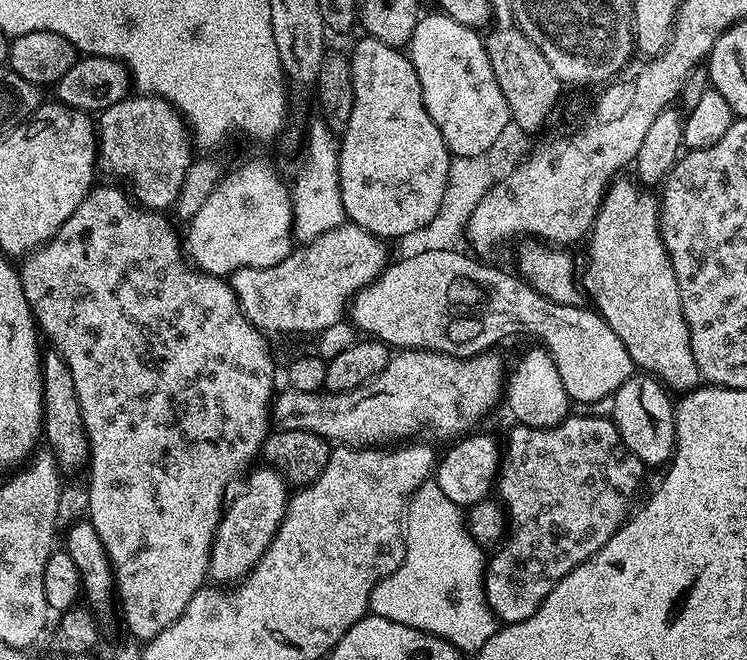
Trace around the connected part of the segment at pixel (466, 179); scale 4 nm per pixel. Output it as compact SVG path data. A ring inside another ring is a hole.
M510 120L502 133L498 134L498 138L494 140L490 151L484 151L482 155L476 156L453 157L449 161L446 191L442 194L442 203L438 213L422 230L399 237L396 244L397 255L413 257L418 252L426 250L457 249L458 242L462 240L463 232L478 202L496 182L508 177L523 159L526 152L524 140L526 140L526 133Z

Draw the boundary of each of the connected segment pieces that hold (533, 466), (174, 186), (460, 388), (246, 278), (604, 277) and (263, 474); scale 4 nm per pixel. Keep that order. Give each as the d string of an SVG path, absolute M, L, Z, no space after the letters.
M569 414L557 425L544 429L528 428L519 423L513 427L508 432L508 441L502 444L500 471L494 485L495 495L504 505L510 521L510 534L505 535L493 556L491 553L484 570L488 605L497 621L504 624L517 624L530 618L570 570L606 546L609 538L628 519L632 499L646 472L645 464L628 449L626 442L622 442L622 434L618 434L615 422L607 415Z
M130 94L122 102L114 102L114 106L99 113L96 124L96 158L103 175L105 172L108 176L121 176L128 180L130 195L139 207L168 210L175 205L178 192L182 190L182 182L186 182L186 170L194 159L194 141L188 125L184 123L184 117L170 102L157 96Z
M424 348L415 350L400 350L389 359L388 364L380 371L372 380L367 380L360 388L356 388L353 392L303 392L302 390L294 390L290 387L285 387L284 392L277 391L270 405L270 420L273 425L279 430L306 430L321 436L323 440L335 442L340 446L388 446L393 442L404 442L415 432L420 432L423 428L429 428L432 432L437 432L440 436L452 436L451 438L459 437L461 434L468 434L473 431L472 428L492 407L496 404L496 399L500 400L502 393L505 391L506 381L506 366L500 361L499 351L489 350L483 352L480 356L472 356L469 360L459 360L456 356L447 356L441 352L428 352Z
M345 222L334 230L326 230L318 238L307 241L303 246L293 247L292 253L278 266L266 266L265 268L239 268L232 273L230 283L246 318L256 328L265 333L272 332L324 332L332 328L340 319L345 319L346 309L351 305L353 296L357 292L374 282L380 277L381 272L388 267L390 255L389 245L383 239L358 225Z
M632 178L620 179L613 179L609 183L604 200L596 211L592 230L586 237L588 261L582 264L582 288L587 295L588 292L592 295L591 307L599 312L606 326L610 326L610 330L622 338L622 346L630 350L630 358L641 373L656 377L673 393L690 392L701 383L702 377L698 362L694 362L690 330L686 326L682 302L678 298L678 278L674 278L666 246L660 237L660 202L657 193L643 183Z
M253 467L247 473L249 476L244 489L233 500L231 497L227 501L220 517L220 524L216 528L216 536L212 539L208 571L213 581L239 582L243 580L249 570L260 561L282 522L290 499L289 485L275 468L263 467Z

